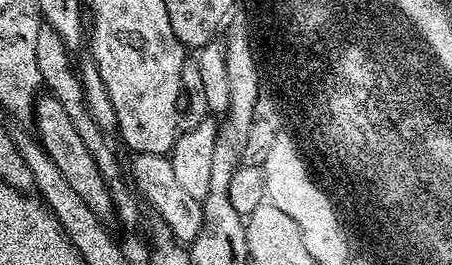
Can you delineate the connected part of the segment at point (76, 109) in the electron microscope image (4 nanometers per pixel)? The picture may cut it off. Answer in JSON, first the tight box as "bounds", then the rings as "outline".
{"bounds":[36,28,139,226],"outline":[[[49,28],[43,29],[36,44],[36,68],[40,68],[42,85],[48,91],[49,97],[60,100],[60,104],[64,104],[64,112],[68,112],[68,117],[71,118],[72,124],[76,127],[76,132],[80,132],[85,147],[88,148],[88,152],[92,152],[92,160],[96,160],[96,168],[100,168],[100,176],[104,176],[104,180],[110,189],[117,221],[122,221],[126,226],[134,226],[138,222],[139,197],[132,189],[131,183],[127,179],[127,183],[122,179],[122,166],[118,163],[118,154],[106,143],[107,131],[103,130],[102,125],[90,115],[82,79],[76,73],[75,67],[74,70],[70,67],[69,57],[71,58],[71,55],[62,45],[57,34]]]}

